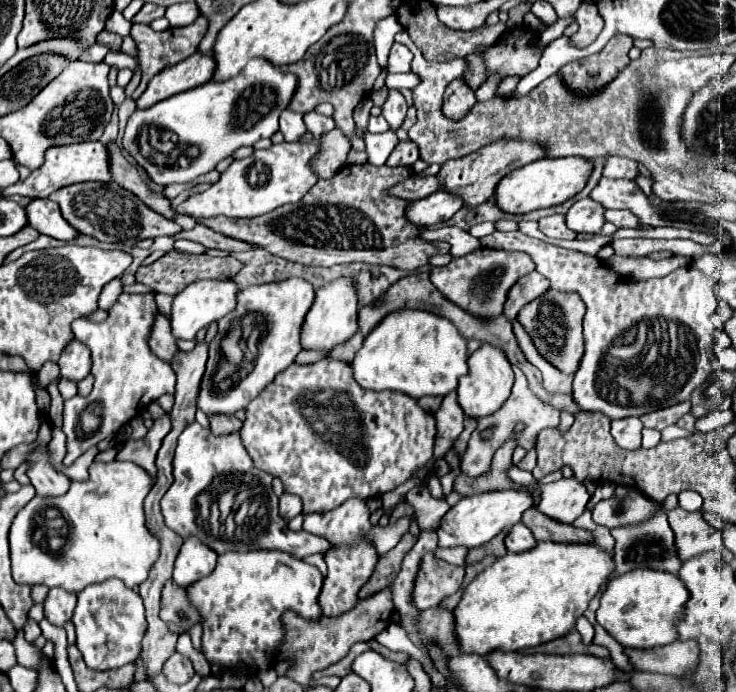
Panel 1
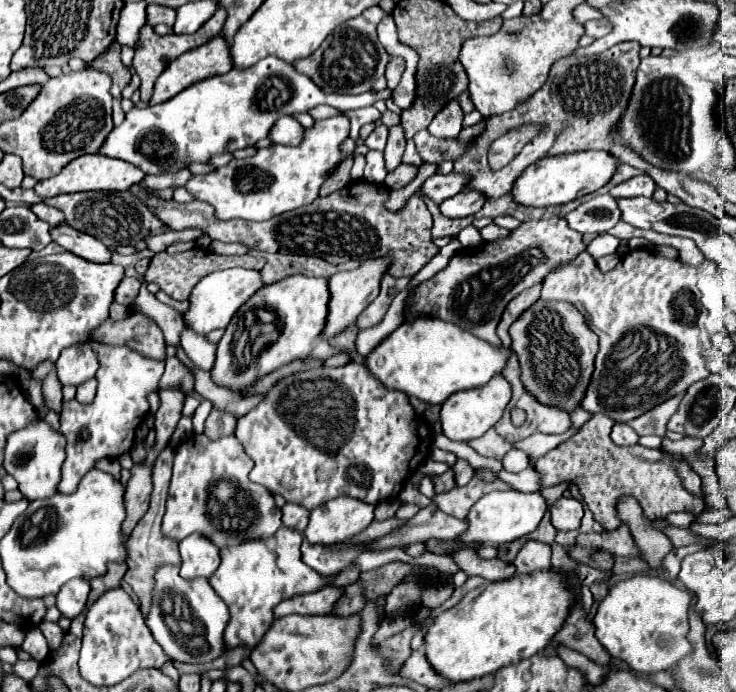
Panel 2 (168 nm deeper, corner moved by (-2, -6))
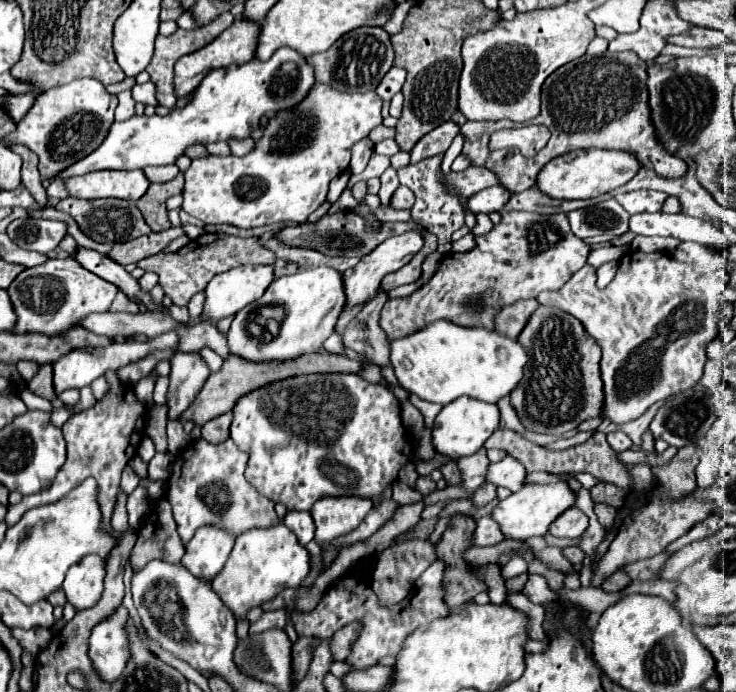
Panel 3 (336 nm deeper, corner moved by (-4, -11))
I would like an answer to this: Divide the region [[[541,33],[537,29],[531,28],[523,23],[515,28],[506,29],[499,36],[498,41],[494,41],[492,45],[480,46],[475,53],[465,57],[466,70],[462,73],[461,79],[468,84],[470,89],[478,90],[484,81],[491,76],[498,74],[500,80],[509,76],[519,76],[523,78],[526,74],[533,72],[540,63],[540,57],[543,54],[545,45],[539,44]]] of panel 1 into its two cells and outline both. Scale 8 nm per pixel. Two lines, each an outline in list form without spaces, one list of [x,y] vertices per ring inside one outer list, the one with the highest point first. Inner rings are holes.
[[[523,23],[506,29],[494,44],[480,46],[476,53],[484,60],[487,78],[498,74],[502,81],[509,76],[523,78],[533,72],[545,48],[539,44],[540,35],[537,29]]]
[[[476,52],[466,56],[465,60],[467,67],[462,73],[461,79],[468,84],[470,89],[478,90],[479,86],[487,80],[484,60]]]

